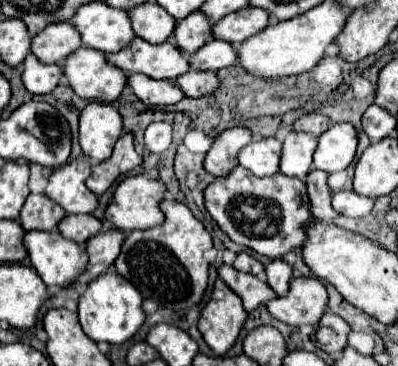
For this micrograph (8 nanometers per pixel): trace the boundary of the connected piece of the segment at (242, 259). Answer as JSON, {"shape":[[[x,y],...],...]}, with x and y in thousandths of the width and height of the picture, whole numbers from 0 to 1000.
{"shape":[[[601,691],[595,697],[595,708],[585,713],[585,730],[595,735],[595,740],[616,740],[616,746],[636,746],[641,757],[651,757],[651,751],[661,751],[661,724],[636,702],[636,697],[626,697],[626,691]]]}

